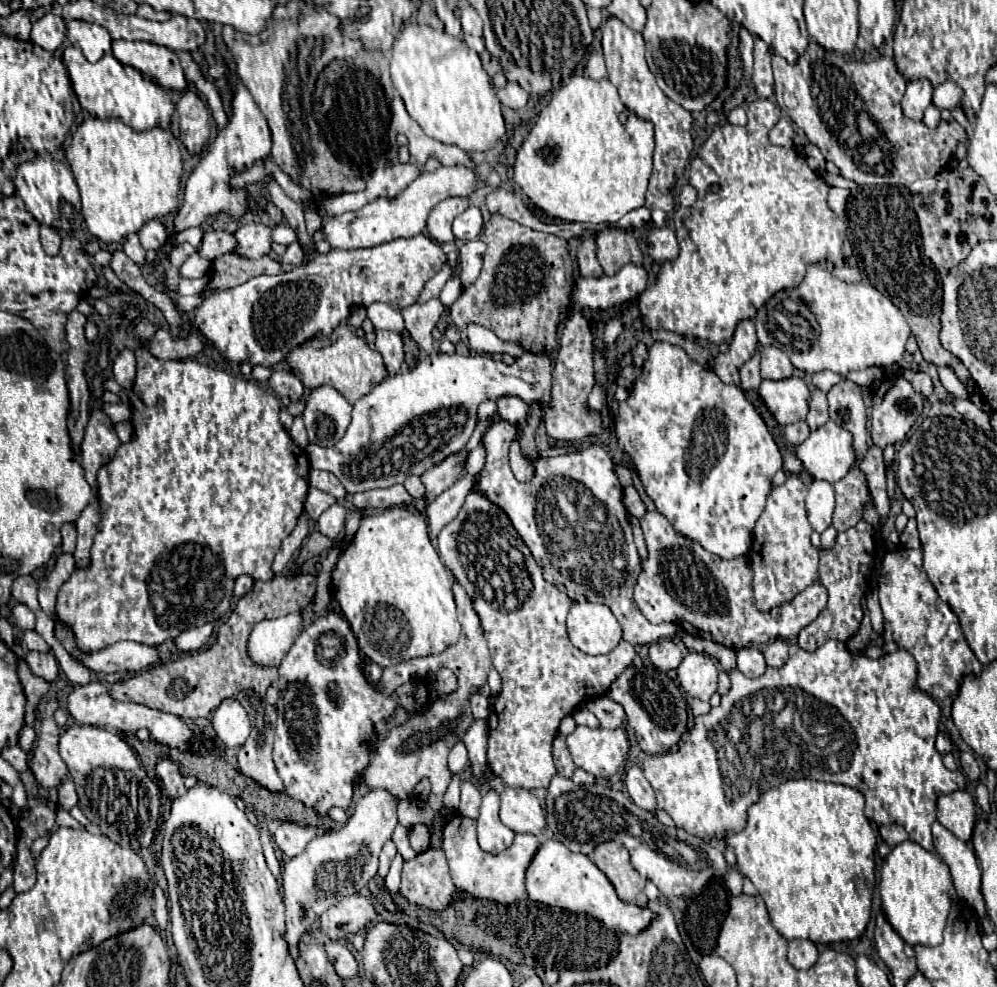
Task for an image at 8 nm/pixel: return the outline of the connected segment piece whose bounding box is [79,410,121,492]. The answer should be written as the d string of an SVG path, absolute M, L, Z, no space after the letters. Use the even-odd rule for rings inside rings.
M93 410L89 414L89 422L85 426L85 436L81 442L81 466L85 470L85 480L97 492L97 470L109 462L113 452L119 446L119 438L115 434L113 422L101 410Z

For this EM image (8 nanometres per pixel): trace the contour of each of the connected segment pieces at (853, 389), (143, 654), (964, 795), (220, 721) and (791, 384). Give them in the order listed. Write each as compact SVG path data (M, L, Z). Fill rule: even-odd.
M851 380L837 382L829 392L829 416L839 426L847 428L853 434L855 440L855 452L857 456L863 456L867 452L867 408L861 396L861 386L857 386Z
M61 622L55 624L55 636L59 638L63 648L69 652L69 656L75 662L87 666L97 676L113 674L119 670L141 672L159 660L155 646L145 646L145 644L137 644L137 642L115 642L113 646L101 648L97 652L77 650L73 632L67 626L63 626Z
M967 790L937 798L937 820L959 840L969 842L975 826L975 800Z
M225 698L225 702L221 702L221 706L213 712L211 722L221 744L233 748L241 746L251 730L249 716L241 706L241 702L237 702L235 698Z
M791 376L777 382L763 380L759 394L781 426L805 420L809 412L811 392L799 376Z

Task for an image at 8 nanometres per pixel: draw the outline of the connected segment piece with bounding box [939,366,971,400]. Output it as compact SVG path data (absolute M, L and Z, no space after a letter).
M947 366L939 368L939 378L941 378L941 384L945 386L945 390L953 396L953 398L961 398L961 400L969 400L971 398L971 392L959 382L959 378L953 374L953 370L949 370Z

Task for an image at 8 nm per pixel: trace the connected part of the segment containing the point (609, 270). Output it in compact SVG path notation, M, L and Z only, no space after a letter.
M603 228L595 234L597 260L607 276L616 274L627 262L637 266L643 264L643 254L639 250L637 238L619 228Z

